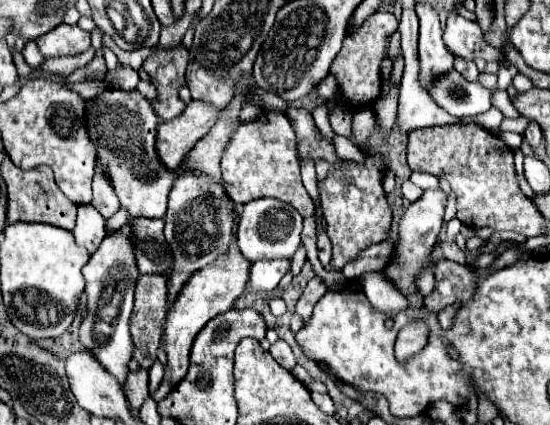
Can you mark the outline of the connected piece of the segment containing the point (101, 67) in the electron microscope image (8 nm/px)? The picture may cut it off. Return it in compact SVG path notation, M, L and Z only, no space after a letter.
M101 49L96 50L95 57L87 66L75 70L70 76L66 78L66 82L77 83L85 79L104 79L107 73L105 59L102 55Z

